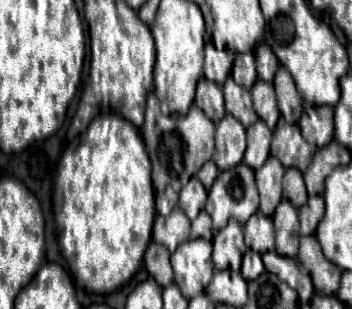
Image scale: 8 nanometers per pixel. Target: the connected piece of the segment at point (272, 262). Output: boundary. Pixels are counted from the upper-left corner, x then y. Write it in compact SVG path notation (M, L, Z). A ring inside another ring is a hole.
M266 252L266 254L262 254L262 262L264 262L264 266L266 266L266 270L270 274L276 274L282 282L286 282L292 288L296 288L298 276L300 276L300 268L294 262L294 258L278 256L276 252Z

